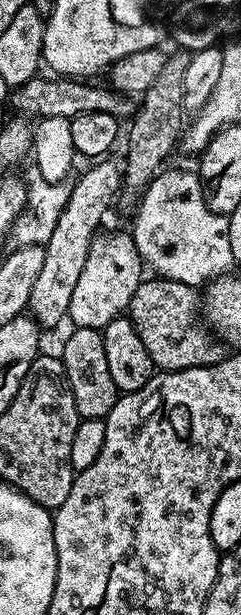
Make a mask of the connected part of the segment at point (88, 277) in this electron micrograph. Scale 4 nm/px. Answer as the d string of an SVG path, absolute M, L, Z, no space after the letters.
M114 233L110 239L95 236L89 245L88 258L72 291L67 318L79 329L101 330L112 319L121 316L129 310L132 296L136 293L139 283L144 280L142 257L136 251L133 234Z

